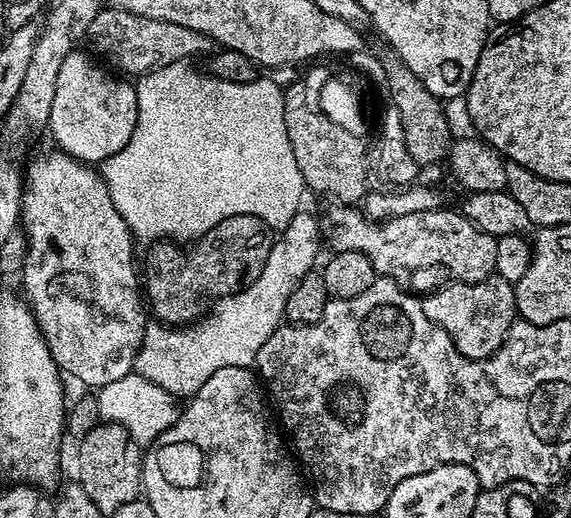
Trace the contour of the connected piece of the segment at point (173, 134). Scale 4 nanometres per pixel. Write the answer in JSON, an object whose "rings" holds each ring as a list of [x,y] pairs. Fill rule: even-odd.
{"rings":[[[187,61],[166,64],[166,68],[151,70],[149,74],[141,74],[135,79],[136,95],[138,96],[138,124],[134,124],[134,136],[130,136],[130,144],[114,156],[110,156],[99,167],[100,175],[110,192],[110,200],[114,200],[114,208],[126,220],[132,229],[133,239],[148,238],[147,240],[184,240],[196,236],[196,226],[188,226],[184,222],[184,198],[188,198],[188,206],[192,206],[192,214],[200,218],[200,210],[204,210],[204,218],[200,222],[208,222],[209,228],[214,224],[222,224],[230,216],[258,216],[264,223],[273,228],[288,226],[292,222],[292,210],[300,206],[300,193],[305,193],[306,187],[302,180],[302,172],[298,172],[298,160],[294,160],[294,148],[290,148],[290,136],[286,134],[286,120],[284,119],[284,91],[268,76],[260,76],[252,83],[230,83],[224,79],[209,76],[198,71]]]}

